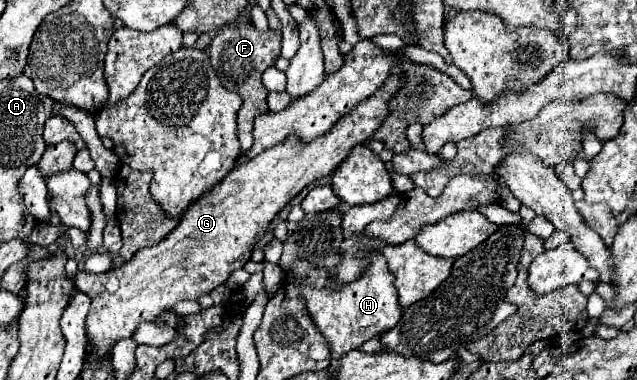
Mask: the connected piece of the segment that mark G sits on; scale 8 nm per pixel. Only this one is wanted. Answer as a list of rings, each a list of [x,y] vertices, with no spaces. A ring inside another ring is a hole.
[[[394,68],[394,76],[388,78],[384,88],[340,118],[332,132],[312,140],[310,144],[288,138],[286,142],[236,166],[232,174],[202,196],[200,202],[190,206],[176,230],[160,244],[138,250],[132,260],[104,274],[78,270],[76,286],[92,300],[92,308],[86,316],[86,346],[90,352],[86,352],[84,360],[108,360],[114,344],[122,338],[130,338],[142,322],[158,322],[162,312],[170,312],[170,306],[182,300],[200,300],[216,286],[224,284],[234,270],[242,268],[276,212],[304,186],[316,178],[332,174],[356,144],[366,142],[370,134],[374,134],[388,114],[388,98],[400,88],[400,74],[402,70]]]

